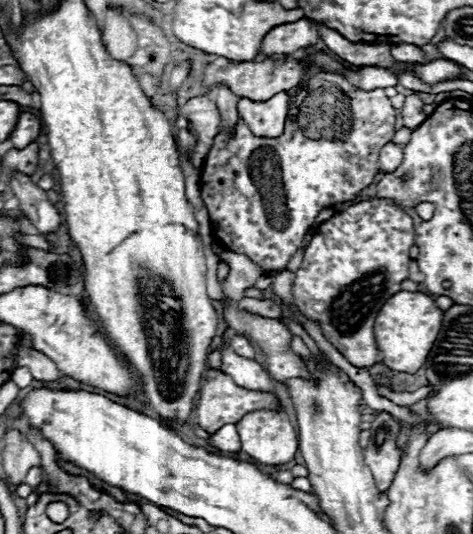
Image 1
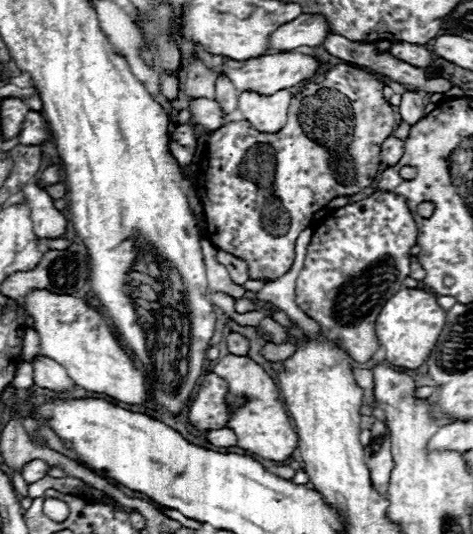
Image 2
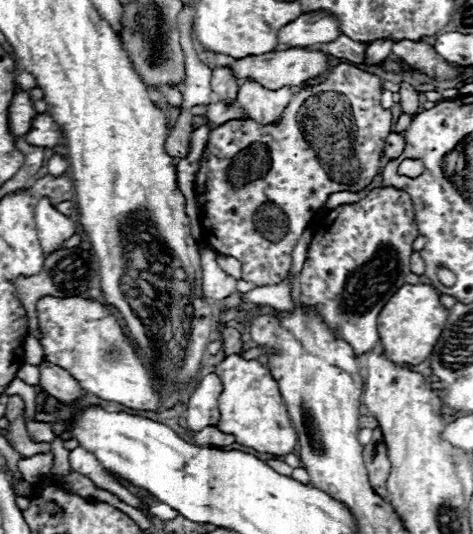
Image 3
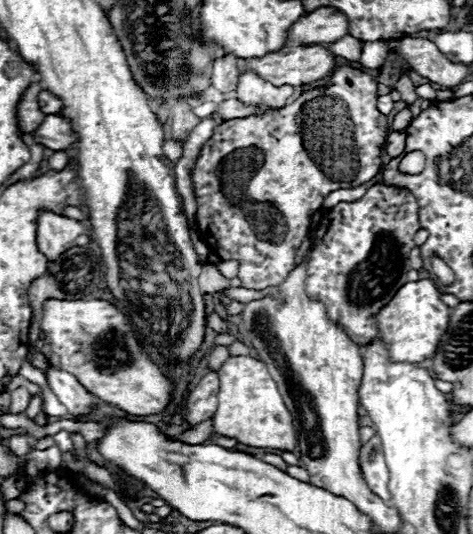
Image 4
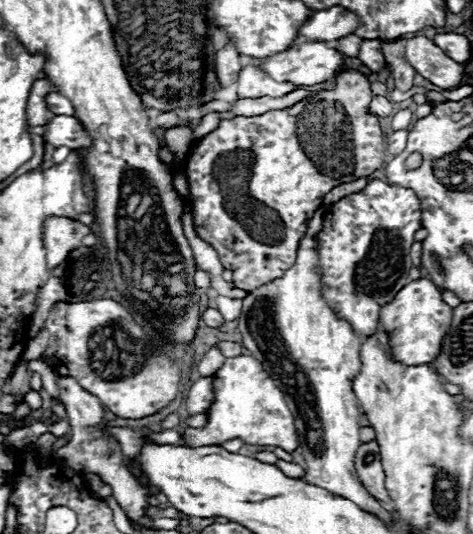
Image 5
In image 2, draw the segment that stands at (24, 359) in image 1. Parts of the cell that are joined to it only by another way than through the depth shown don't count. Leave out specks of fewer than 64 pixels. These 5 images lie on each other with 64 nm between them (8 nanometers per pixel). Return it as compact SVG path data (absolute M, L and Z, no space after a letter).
M38 358L38 362L34 364L34 380L40 388L48 388L52 392L70 392L74 390L74 382L72 378L66 374L66 370L62 366L58 366L54 360L50 358Z

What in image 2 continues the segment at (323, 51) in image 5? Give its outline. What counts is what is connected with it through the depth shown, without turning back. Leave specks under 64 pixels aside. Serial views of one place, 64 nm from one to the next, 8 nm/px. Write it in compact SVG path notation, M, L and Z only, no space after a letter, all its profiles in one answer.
M278 52L278 54L262 54L262 56L256 56L256 58L248 58L248 60L230 60L222 66L214 66L212 72L220 74L220 72L226 72L230 76L230 80L234 82L236 90L242 92L242 90L256 90L260 94L274 94L282 88L292 88L296 84L300 84L302 80L314 76L314 72L318 70L320 62L314 58L314 56L308 56L308 54L300 54L300 52Z

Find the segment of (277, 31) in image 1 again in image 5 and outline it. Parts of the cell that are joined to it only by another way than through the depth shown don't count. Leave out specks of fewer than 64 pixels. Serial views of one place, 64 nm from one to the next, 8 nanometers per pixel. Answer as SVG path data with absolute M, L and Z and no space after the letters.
M332 6L330 10L320 10L316 12L302 28L300 28L300 38L314 40L314 42L330 42L330 40L340 40L348 34L354 34L354 30L360 26L360 20L354 12L342 8L342 6Z

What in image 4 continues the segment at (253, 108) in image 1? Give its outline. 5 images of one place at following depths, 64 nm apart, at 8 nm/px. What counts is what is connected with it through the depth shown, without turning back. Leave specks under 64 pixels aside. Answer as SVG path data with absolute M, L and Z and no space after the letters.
M242 72L236 92L238 100L246 104L264 104L264 110L272 110L286 106L288 98L294 94L294 86L274 86L254 72Z

